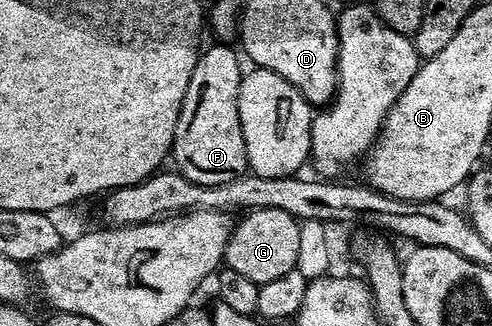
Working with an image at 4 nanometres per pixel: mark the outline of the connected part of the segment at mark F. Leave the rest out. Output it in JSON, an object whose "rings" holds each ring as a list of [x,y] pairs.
{"rings":[[[215,42],[212,48],[204,47],[200,51],[197,66],[193,66],[193,78],[189,78],[189,86],[181,102],[181,114],[177,118],[177,130],[171,143],[170,159],[175,160],[174,171],[179,172],[189,182],[201,186],[228,184],[248,175],[249,172],[245,138],[241,134],[241,118],[237,110],[237,94],[245,72],[244,69],[239,69],[240,53],[235,53],[231,47],[232,45],[227,42]]]}

